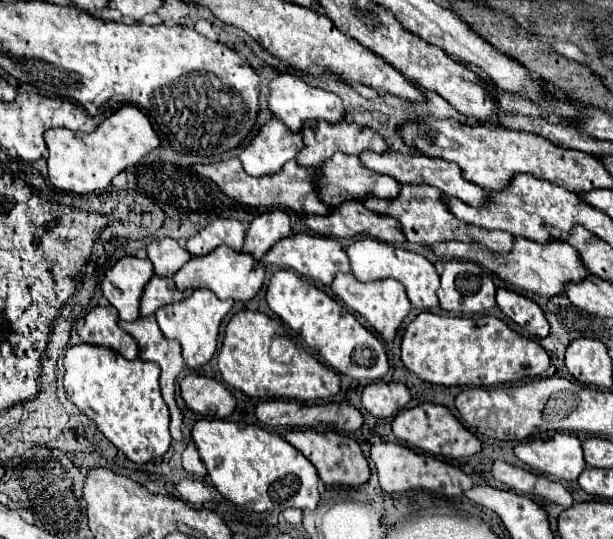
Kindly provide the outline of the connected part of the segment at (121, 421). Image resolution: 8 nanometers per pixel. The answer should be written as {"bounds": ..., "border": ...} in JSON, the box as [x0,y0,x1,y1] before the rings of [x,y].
{"bounds":[64,343,172,463],"border":[[[80,343],[80,345],[74,345],[66,351],[64,369],[66,369],[66,373],[64,373],[66,397],[84,415],[88,415],[98,425],[98,429],[104,433],[104,437],[110,439],[130,461],[146,463],[146,461],[156,459],[168,451],[170,441],[172,441],[170,433],[168,433],[170,415],[168,415],[168,407],[160,395],[160,385],[158,385],[160,371],[158,371],[156,363],[144,363],[140,359],[128,361],[110,349]]]}

